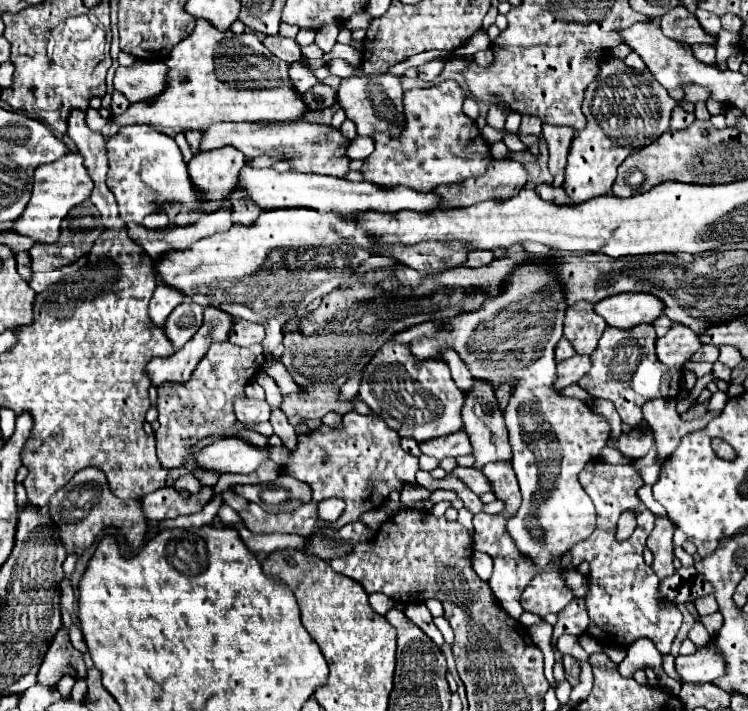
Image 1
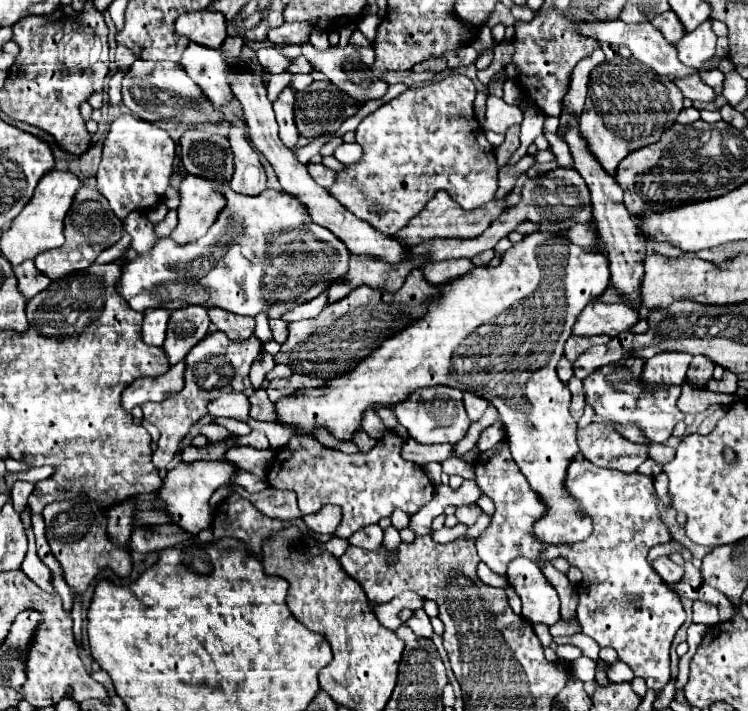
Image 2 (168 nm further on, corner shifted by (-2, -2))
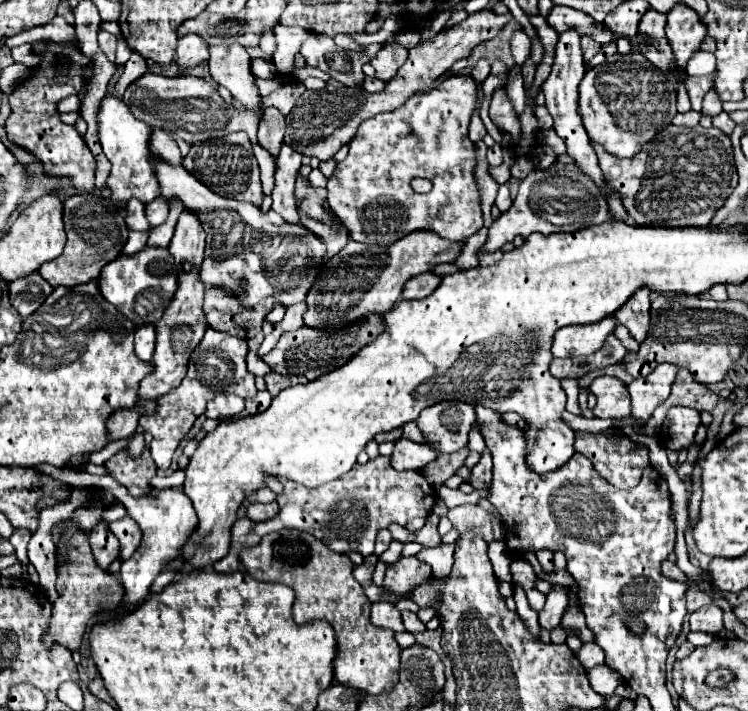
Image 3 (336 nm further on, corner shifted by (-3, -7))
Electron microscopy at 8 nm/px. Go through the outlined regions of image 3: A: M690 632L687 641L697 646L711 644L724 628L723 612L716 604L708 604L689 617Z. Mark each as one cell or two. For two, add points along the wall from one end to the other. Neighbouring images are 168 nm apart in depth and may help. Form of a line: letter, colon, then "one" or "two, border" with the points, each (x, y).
A: two, border (690, 631), (706, 631), (717, 635)

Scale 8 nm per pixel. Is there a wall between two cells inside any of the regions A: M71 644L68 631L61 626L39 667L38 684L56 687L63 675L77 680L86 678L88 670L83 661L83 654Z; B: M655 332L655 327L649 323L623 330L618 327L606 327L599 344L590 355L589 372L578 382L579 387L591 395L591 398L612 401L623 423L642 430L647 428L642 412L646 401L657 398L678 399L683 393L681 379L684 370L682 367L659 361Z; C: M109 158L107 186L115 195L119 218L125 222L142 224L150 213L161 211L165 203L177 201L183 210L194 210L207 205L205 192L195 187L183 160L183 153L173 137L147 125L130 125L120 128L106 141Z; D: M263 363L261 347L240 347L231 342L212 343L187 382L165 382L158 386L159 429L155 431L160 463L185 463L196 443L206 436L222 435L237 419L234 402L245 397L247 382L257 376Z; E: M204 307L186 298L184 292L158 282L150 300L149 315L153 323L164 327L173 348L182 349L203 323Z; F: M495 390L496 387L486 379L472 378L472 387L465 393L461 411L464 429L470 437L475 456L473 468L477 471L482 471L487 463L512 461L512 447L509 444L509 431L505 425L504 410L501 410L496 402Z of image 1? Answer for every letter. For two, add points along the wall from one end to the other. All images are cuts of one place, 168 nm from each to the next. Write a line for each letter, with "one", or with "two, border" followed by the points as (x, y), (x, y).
A: one
B: one
C: one
D: one
E: two, border (186, 298), (166, 317), (164, 326)
F: one

